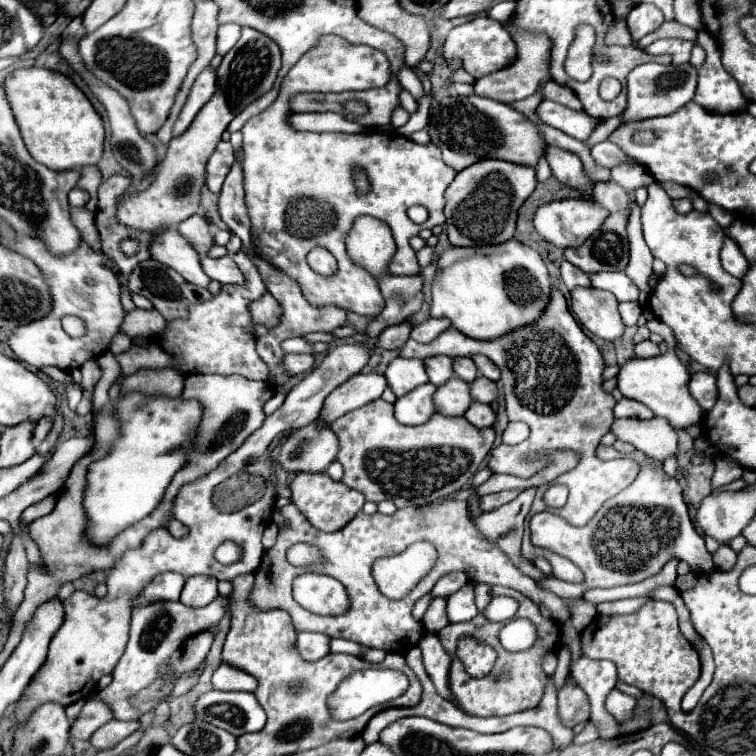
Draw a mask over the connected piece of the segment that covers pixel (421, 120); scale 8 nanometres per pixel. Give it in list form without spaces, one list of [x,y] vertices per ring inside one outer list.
[[[425,95],[425,97],[423,97],[423,101],[419,101],[419,105],[421,105],[421,107],[419,107],[419,111],[417,111],[417,113],[413,113],[413,115],[411,115],[411,119],[409,119],[403,127],[399,127],[399,129],[397,129],[397,133],[399,133],[399,135],[409,137],[411,133],[425,129],[425,125],[427,125],[427,109],[429,109],[429,105],[431,105],[431,95]]]

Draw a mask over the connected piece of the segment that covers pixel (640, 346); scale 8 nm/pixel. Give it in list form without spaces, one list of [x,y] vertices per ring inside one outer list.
[[[641,341],[635,345],[635,355],[637,357],[655,357],[659,353],[659,347],[651,341]]]

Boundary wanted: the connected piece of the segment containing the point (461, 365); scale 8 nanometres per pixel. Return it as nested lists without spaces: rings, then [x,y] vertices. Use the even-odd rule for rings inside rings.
[[[469,357],[453,359],[453,369],[455,369],[455,375],[467,383],[473,383],[477,379],[477,367]]]

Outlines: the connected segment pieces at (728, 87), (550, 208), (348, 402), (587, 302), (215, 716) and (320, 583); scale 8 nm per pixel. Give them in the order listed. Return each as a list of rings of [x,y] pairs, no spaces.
[[[701,29],[697,35],[697,45],[701,45],[705,49],[707,61],[699,69],[699,71],[703,71],[703,77],[699,77],[693,101],[697,101],[701,107],[705,107],[713,113],[745,111],[749,101],[741,95],[737,81],[723,69],[721,53],[719,53],[715,39],[707,31]]]
[[[579,197],[579,199],[561,199],[561,201],[547,203],[545,207],[539,207],[533,223],[535,223],[535,231],[545,241],[553,243],[555,247],[567,249],[567,247],[579,247],[581,243],[585,243],[585,239],[589,239],[589,235],[593,235],[603,225],[607,215],[609,211],[599,203]]]
[[[379,373],[353,375],[325,399],[325,405],[317,419],[319,429],[329,427],[335,419],[343,417],[345,413],[359,409],[361,405],[367,405],[369,401],[381,397],[385,387],[387,387],[387,381]]]
[[[577,287],[571,291],[573,297],[573,313],[577,315],[579,323],[589,329],[593,335],[615,341],[623,335],[623,321],[617,311],[619,301],[615,299],[613,293],[609,291],[599,291],[599,289],[585,289]]]
[[[209,691],[193,705],[195,717],[239,737],[261,731],[267,717],[253,693],[245,691]]]
[[[299,575],[293,585],[293,597],[301,607],[317,615],[343,615],[349,609],[345,587],[329,575]]]

